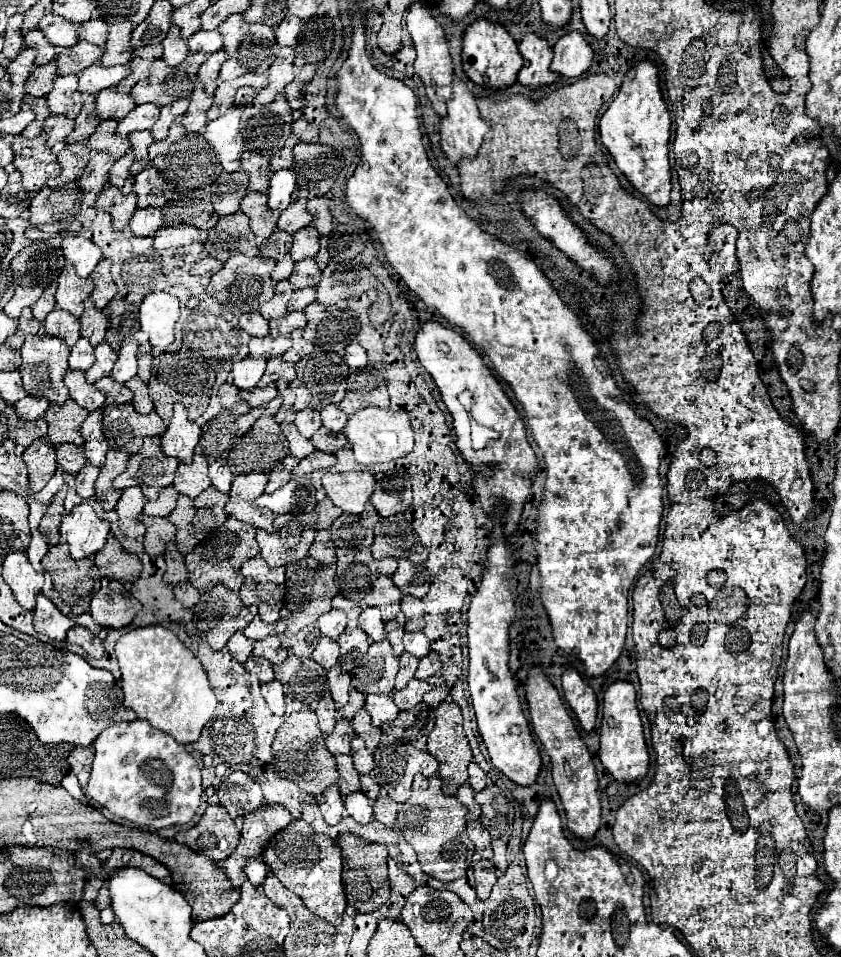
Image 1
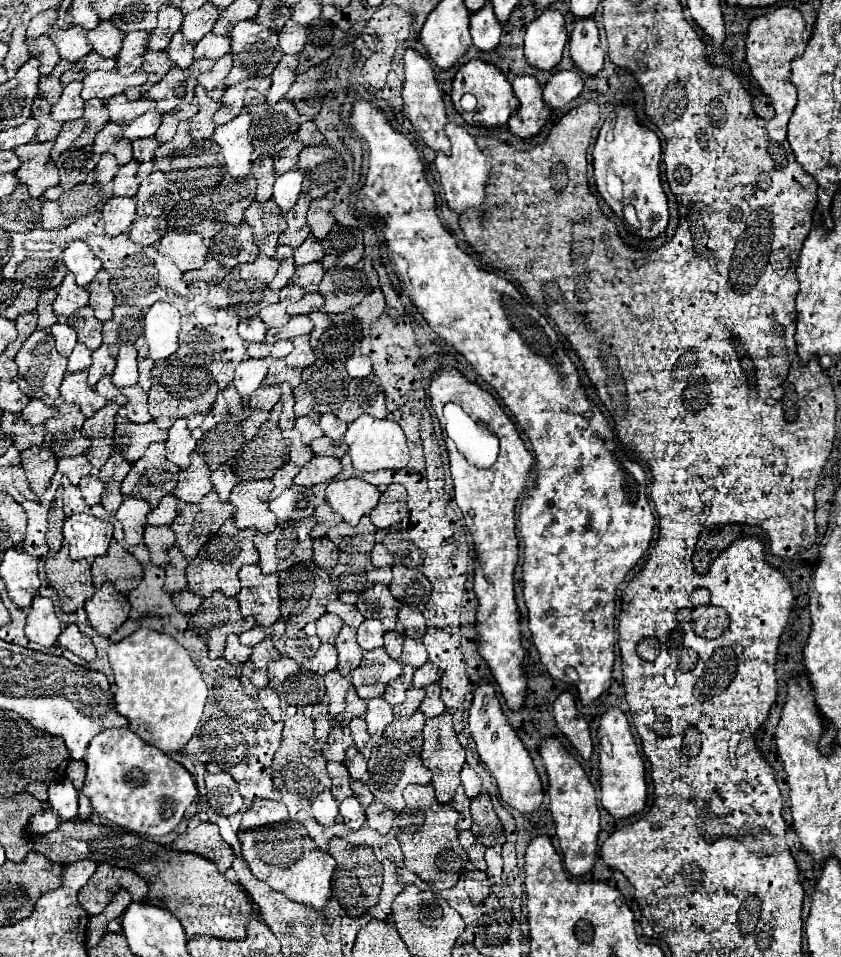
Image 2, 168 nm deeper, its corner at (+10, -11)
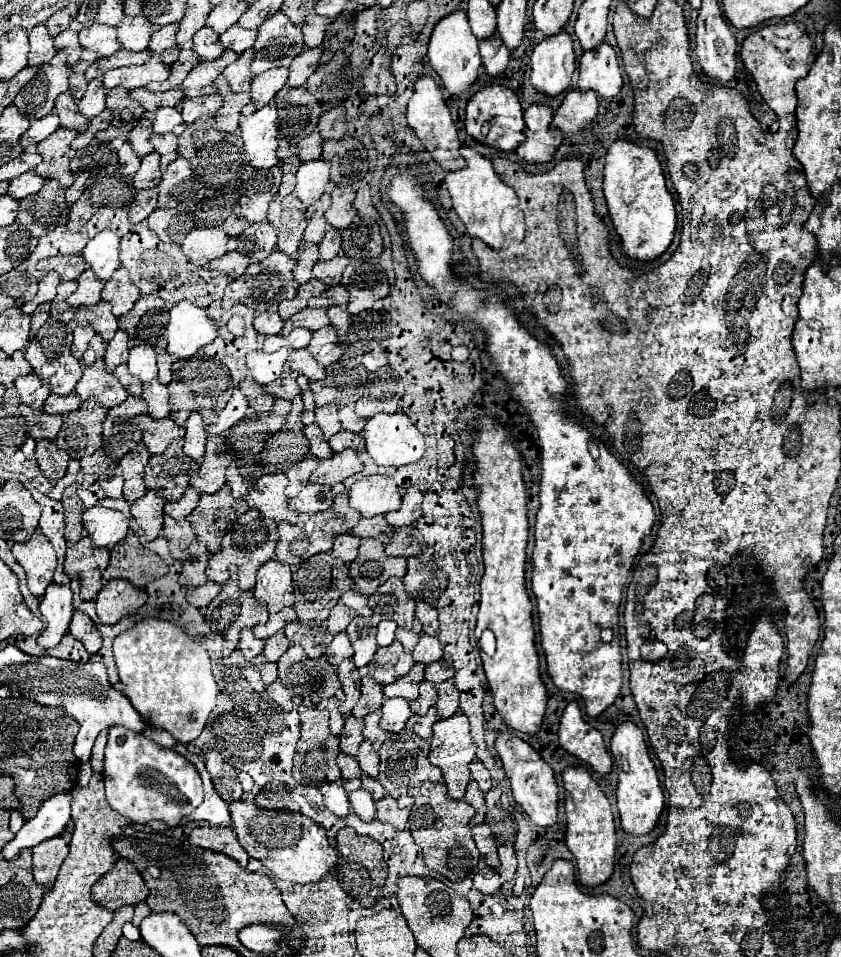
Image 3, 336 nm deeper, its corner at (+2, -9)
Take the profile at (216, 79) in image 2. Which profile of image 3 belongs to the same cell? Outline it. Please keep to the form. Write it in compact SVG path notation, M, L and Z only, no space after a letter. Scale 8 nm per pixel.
M247 49L243 55L239 55L239 59L235 63L231 63L223 75L227 77L231 89L235 91L249 91L251 89L251 79L255 77L249 67L253 63L253 57L255 57L255 51L253 49Z

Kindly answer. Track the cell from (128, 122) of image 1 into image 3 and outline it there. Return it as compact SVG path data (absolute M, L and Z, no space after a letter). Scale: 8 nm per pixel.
M161 107L153 115L153 131L155 133L173 131L181 123L183 123L183 119L181 119L179 107Z

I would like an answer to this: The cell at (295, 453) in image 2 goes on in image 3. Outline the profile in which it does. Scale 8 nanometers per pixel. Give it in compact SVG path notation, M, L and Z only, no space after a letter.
M309 433L309 443L311 443L311 453L317 457L317 459L329 459L333 455L333 449L331 445L321 437L321 433Z

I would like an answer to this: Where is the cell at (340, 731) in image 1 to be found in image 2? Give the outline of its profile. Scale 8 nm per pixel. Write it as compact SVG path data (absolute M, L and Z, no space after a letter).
M333 727L329 733L327 743L323 745L323 757L325 761L343 761L347 747L353 745L353 739L349 735L349 727Z

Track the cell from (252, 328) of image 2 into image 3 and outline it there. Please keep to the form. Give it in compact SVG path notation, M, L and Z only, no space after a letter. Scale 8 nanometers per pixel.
M270 307L271 311L267 311L267 313L261 313L255 317L255 329L259 331L259 333L267 333L267 335L277 335L281 332L283 328L284 321L278 314L277 307Z

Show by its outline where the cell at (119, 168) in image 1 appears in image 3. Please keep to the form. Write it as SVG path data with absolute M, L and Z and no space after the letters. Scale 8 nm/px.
M149 153L143 157L139 171L133 177L133 187L135 189L149 189L157 187L161 183L161 167L159 167L159 153Z

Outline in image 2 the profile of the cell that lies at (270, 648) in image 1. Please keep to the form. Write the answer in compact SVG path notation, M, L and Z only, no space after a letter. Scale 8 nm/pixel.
M267 637L263 639L259 645L253 647L253 653L251 653L251 661L257 669L267 669L267 665L271 661L277 661L281 655L277 653L277 649L273 647L273 641Z

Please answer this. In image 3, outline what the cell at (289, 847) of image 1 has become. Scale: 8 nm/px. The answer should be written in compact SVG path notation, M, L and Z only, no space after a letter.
M249 801L229 803L229 813L233 819L233 831L237 833L243 849L283 881L319 881L331 867L337 865L337 853L329 845L325 829L301 813L261 809Z

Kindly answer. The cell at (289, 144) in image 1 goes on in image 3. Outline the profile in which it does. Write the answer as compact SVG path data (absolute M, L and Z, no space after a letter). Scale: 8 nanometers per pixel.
M315 127L313 133L309 133L305 137L293 137L293 139L283 139L283 141L289 141L297 149L297 157L301 159L302 163L321 157L321 143L323 143L323 139L319 137L317 127Z

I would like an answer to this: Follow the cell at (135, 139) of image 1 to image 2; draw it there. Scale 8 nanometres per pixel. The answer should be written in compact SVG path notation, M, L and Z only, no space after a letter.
M147 137L147 139L135 139L133 141L133 153L137 159L141 161L149 161L151 159L151 153L155 155L155 149L157 149L157 141L153 137Z

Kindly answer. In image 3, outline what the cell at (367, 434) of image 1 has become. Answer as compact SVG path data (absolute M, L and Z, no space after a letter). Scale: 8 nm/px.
M377 413L363 433L367 453L377 465L407 465L423 457L425 437L405 413Z

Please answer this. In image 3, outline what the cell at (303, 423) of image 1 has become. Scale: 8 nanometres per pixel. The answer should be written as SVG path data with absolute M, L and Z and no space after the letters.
M317 409L317 419L315 423L321 427L323 431L323 439L329 441L337 431L341 431L341 423L339 423L339 415L337 415L337 409Z

